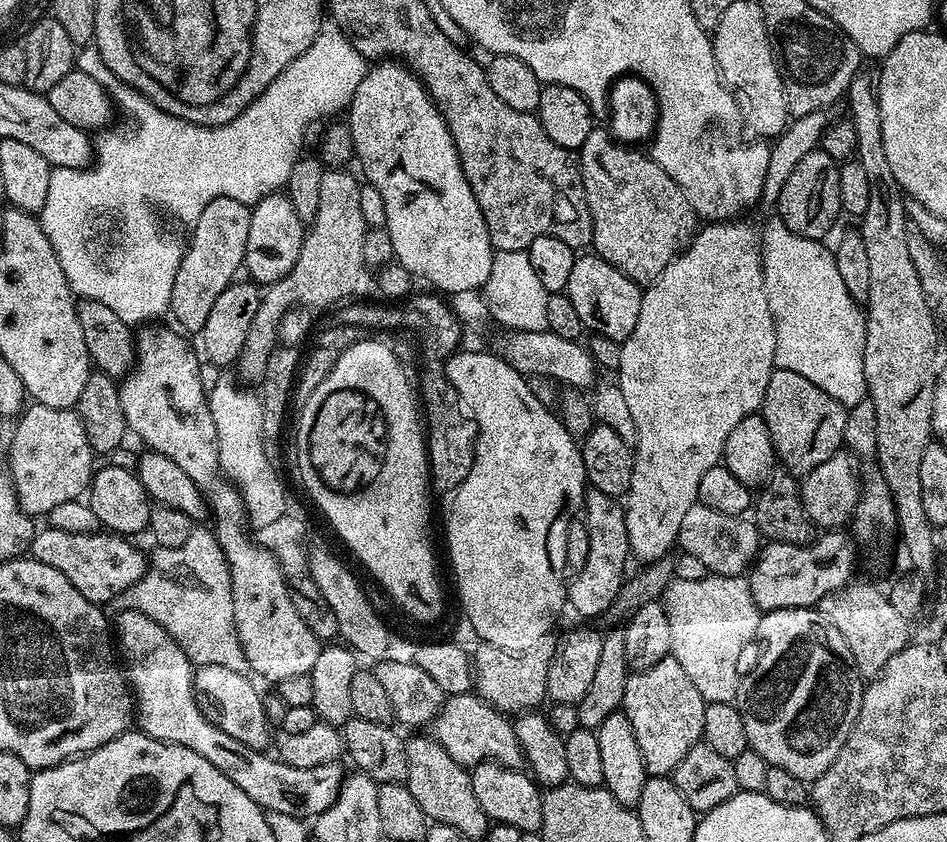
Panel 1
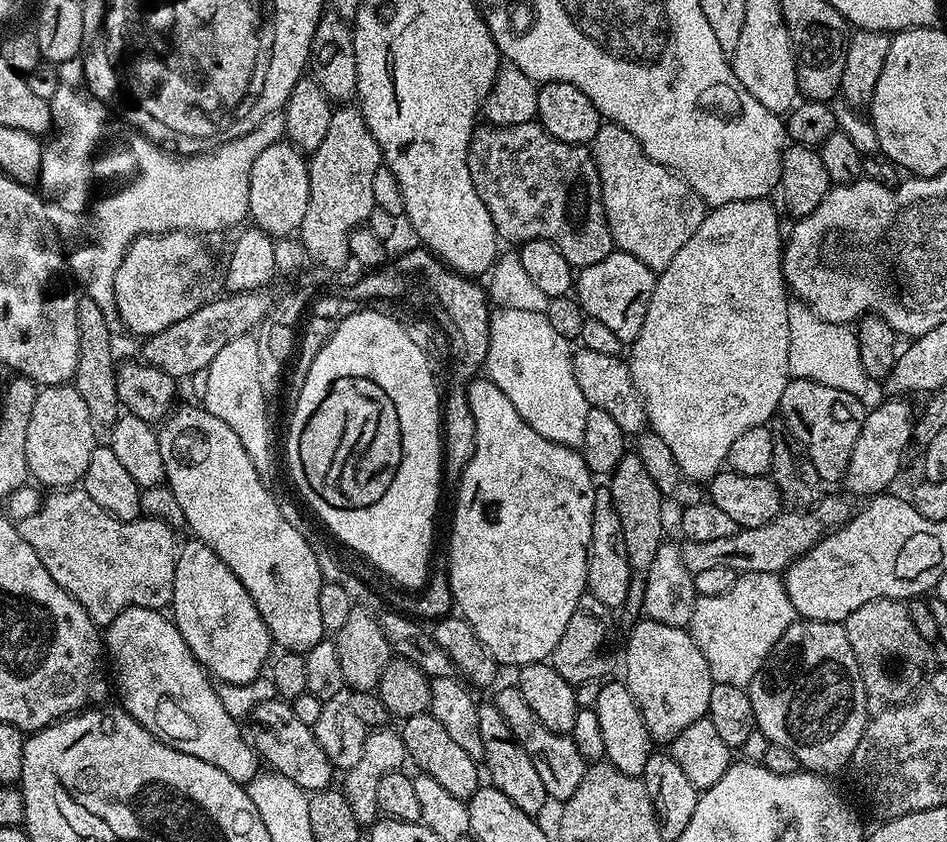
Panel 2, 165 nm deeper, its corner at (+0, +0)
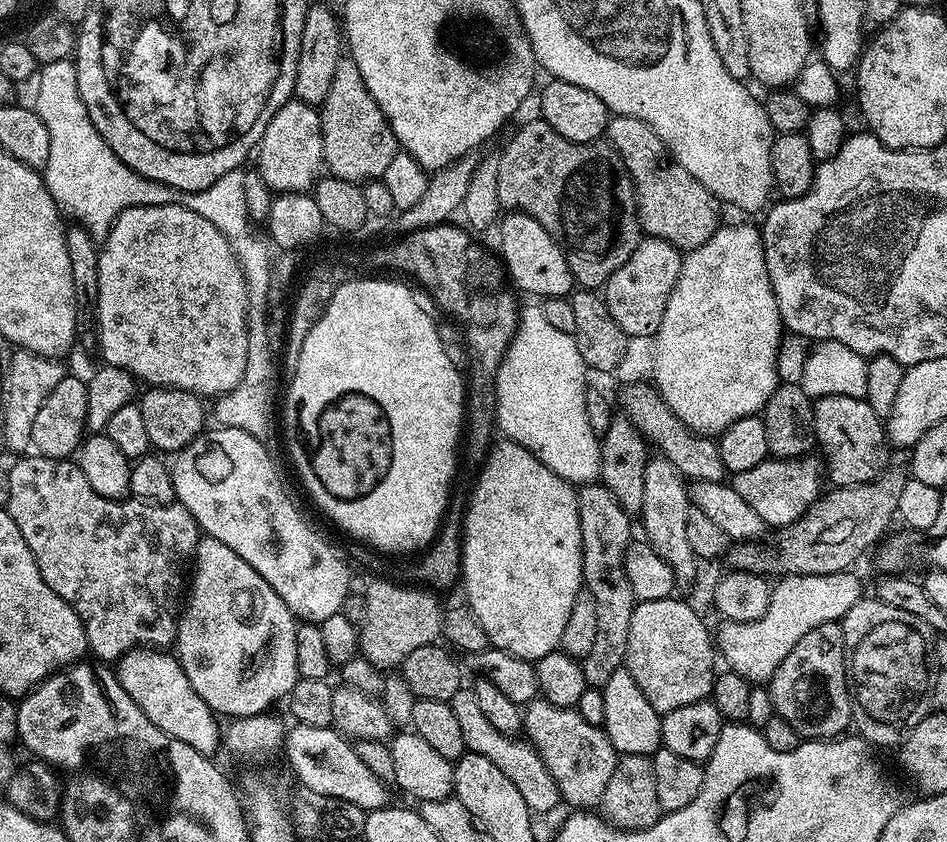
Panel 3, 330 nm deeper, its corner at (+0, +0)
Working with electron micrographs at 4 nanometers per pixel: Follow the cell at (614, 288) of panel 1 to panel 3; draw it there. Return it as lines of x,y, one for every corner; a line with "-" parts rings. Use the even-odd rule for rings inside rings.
645,235
634,254
630,254
630,258
626,258
626,262
622,262
622,266
618,266
618,270
614,270
604,284
602,295
610,310
610,318
622,326
629,338
655,337
670,298
670,290
674,290
674,282
678,282
681,270
681,249
657,236

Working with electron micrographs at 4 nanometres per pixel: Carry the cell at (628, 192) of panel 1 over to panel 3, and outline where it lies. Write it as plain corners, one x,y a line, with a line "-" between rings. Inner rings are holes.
613,115
608,122
606,140
616,149
626,170
632,175
636,185
636,215
641,229
647,235
662,238
678,249
691,250
702,246
702,242
706,242
721,227
720,201
714,194
710,194
710,190
706,190
706,186
702,186
702,182
698,182
698,178
694,178
694,174
687,172
668,155
668,147
664,145
662,138
658,138
658,134
654,134
654,130
650,130
650,126
646,126
646,122
629,116

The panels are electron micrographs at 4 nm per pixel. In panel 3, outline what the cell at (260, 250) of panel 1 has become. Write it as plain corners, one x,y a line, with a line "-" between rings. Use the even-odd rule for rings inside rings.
291,99
270,118
258,145
258,170
273,193
308,192
322,172
322,122
319,111
311,104

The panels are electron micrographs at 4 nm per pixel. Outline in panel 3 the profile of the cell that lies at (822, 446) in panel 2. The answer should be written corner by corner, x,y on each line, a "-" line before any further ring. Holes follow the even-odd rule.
822,396
812,405
812,431
818,448
824,451
822,464
826,476
835,487
871,484
881,472
889,467
890,445
882,417
870,410
863,398
845,396

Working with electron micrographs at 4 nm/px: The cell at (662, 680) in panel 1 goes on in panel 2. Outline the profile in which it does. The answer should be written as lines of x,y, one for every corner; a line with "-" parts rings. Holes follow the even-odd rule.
640,618
629,630
628,641
624,644
622,680
628,685
653,741
670,742
682,734
690,722
698,722
708,716
714,681
706,666
706,658
702,658
702,650
698,650
688,628
666,626
666,622

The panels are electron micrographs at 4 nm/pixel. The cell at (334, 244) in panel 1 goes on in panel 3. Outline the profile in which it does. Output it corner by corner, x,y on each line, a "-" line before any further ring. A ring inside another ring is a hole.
350,58
338,62
330,81
330,94
326,94
318,111
322,122
323,167
343,180
367,182
381,179
398,151
396,135
392,133
378,102
374,102
370,90
366,90
358,66

